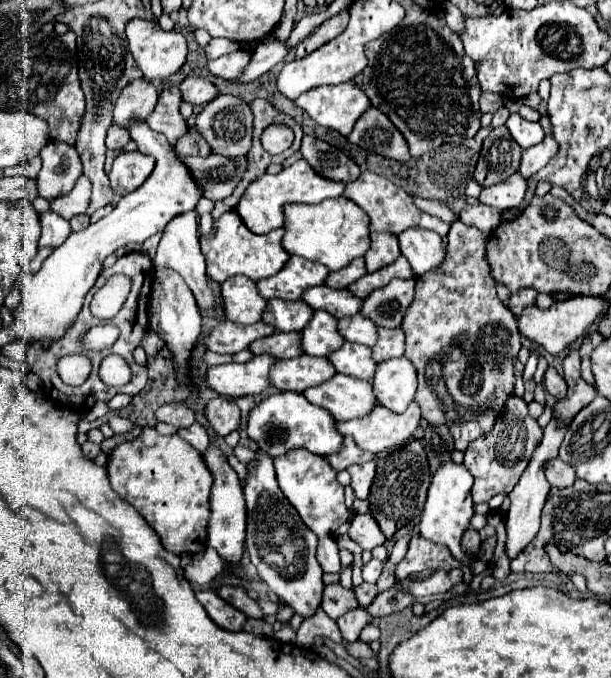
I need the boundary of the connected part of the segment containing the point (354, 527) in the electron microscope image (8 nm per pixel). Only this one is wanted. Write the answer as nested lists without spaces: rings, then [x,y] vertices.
[[[354,515],[350,521],[348,535],[352,541],[356,541],[362,549],[372,551],[378,545],[384,545],[386,539],[382,539],[382,531],[378,531],[378,525],[370,515]]]

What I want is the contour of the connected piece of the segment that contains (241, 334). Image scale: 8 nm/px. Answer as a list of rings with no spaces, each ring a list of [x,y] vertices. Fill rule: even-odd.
[[[260,321],[248,327],[238,323],[218,323],[210,333],[202,337],[202,345],[214,353],[238,353],[246,349],[254,339],[262,339],[272,333],[274,327]]]

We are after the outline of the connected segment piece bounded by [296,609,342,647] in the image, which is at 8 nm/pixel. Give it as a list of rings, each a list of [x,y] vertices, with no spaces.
[[[322,609],[316,611],[314,617],[304,619],[300,629],[298,629],[298,637],[296,637],[296,645],[300,647],[312,647],[312,643],[320,637],[328,637],[334,643],[340,643],[340,629],[336,625],[336,621],[332,621]]]

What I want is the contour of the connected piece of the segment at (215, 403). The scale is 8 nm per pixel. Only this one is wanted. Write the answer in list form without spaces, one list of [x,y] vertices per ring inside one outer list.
[[[224,397],[210,399],[204,405],[204,417],[208,419],[208,427],[220,437],[226,437],[230,431],[238,429],[238,425],[240,425],[238,405]]]

